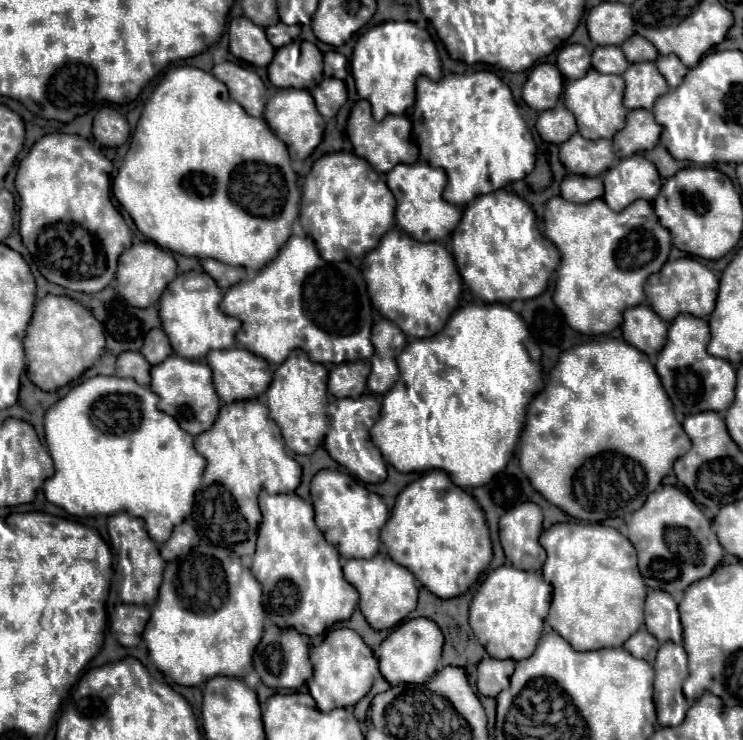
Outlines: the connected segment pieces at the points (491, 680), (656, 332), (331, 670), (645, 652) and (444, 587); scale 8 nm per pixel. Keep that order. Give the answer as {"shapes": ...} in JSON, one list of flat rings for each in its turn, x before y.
{"shapes":[[[486,657,478,665,476,687,484,697,496,697,500,691,508,689,512,673,514,673,514,661,498,661]],[[636,305,624,311,624,323,622,323,622,337,624,341,628,341,630,345,634,345,636,349,640,349,646,355,658,355,660,349,664,347,666,341,666,333,668,333,668,323,660,317,656,317,656,313,652,313,652,309,648,305]],[[352,629,328,631,324,641,310,651,310,661,314,667,314,677,308,681,308,689,320,711,332,711,334,707,354,707,370,691,378,671,378,661,370,647]],[[644,627,624,643,624,649,628,649,634,657,644,657,648,663,654,663,658,647,660,647,658,639,650,635]],[[432,469,402,489,388,523,380,531,380,539,396,563,408,567,430,593,442,599,468,591,492,561,484,511,442,469]]]}

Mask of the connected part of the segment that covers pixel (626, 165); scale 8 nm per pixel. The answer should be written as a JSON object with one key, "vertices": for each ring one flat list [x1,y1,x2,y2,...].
{"vertices":[[632,155,618,161,604,175,604,201,610,209,622,211,636,199,654,201,662,179,644,155]]}

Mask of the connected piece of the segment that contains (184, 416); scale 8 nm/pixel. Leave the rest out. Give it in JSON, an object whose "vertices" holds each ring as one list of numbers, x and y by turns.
{"vertices":[[172,355,160,365,152,367,152,383,150,389,160,397,158,409,168,413,178,421,178,425,188,431,190,435,200,435,204,429,212,427,212,421,216,419,216,413,220,409,220,399,212,385,212,371,206,363,190,361,180,355]]}

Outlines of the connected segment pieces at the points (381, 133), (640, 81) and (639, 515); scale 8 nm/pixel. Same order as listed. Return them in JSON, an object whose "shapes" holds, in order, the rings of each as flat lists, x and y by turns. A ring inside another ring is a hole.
{"shapes":[[[360,99,352,107,352,113,348,117,348,127,346,127,354,153,368,159,370,165,378,173,388,173,398,163,416,163,418,161,418,147,410,141,410,131,412,131,412,123,404,115,388,115,388,117,384,117,384,121,374,121,370,105,364,99]],[[632,63,622,75,626,81,624,107,626,109,652,109,654,101,668,93,668,83,654,63]],[[664,485,650,493,646,503,626,523,626,535,638,553,638,567,650,589,664,589,674,597,700,581,720,563,724,551,698,505,680,489]]]}

